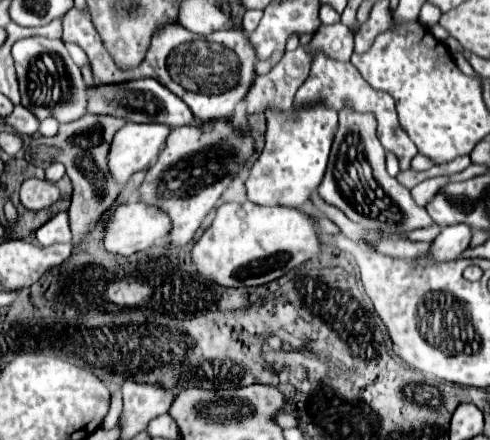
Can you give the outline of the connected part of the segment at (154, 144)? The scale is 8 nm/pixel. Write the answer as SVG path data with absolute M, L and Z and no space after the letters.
M126 123L114 137L110 149L110 171L116 181L126 183L136 171L146 169L158 159L166 137L170 135L168 125L158 123Z

